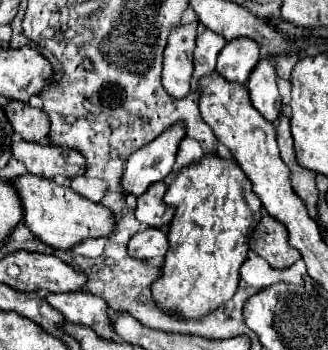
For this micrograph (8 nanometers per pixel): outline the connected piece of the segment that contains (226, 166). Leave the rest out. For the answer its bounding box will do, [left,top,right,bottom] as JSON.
[154,155,262,317]

